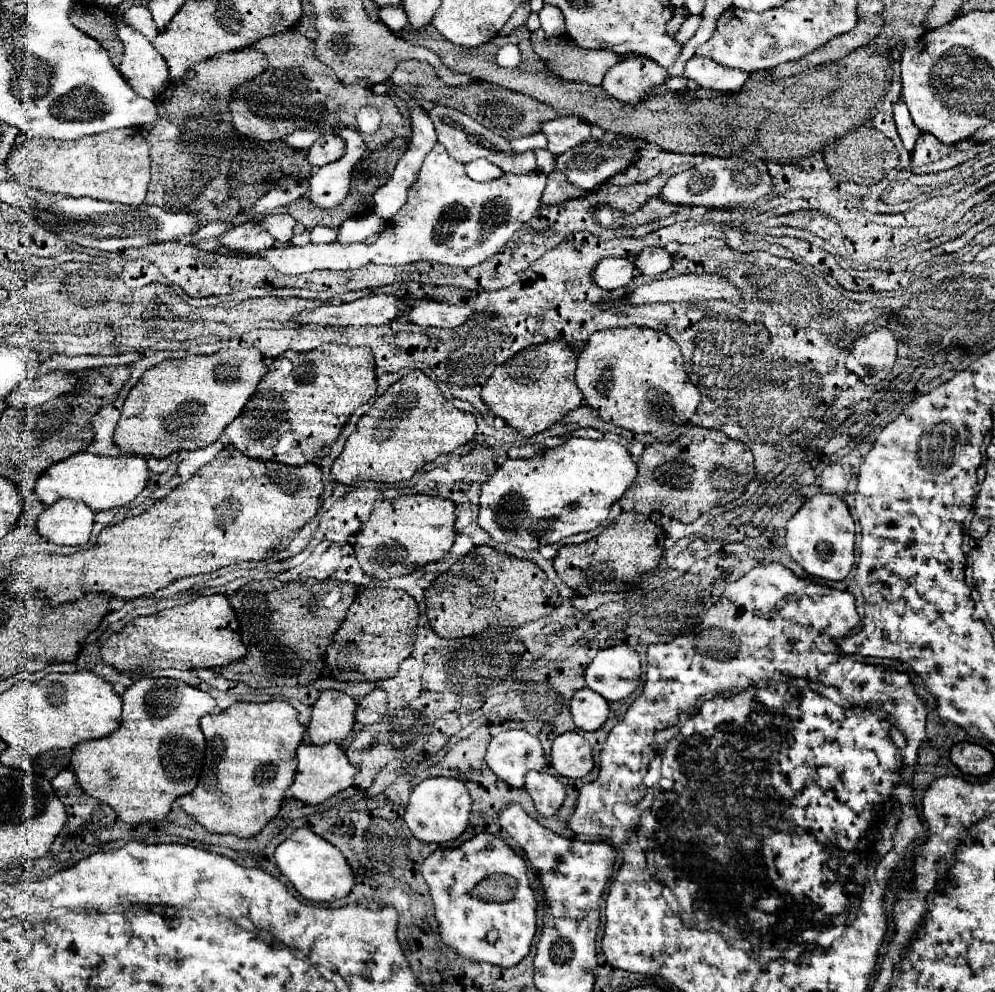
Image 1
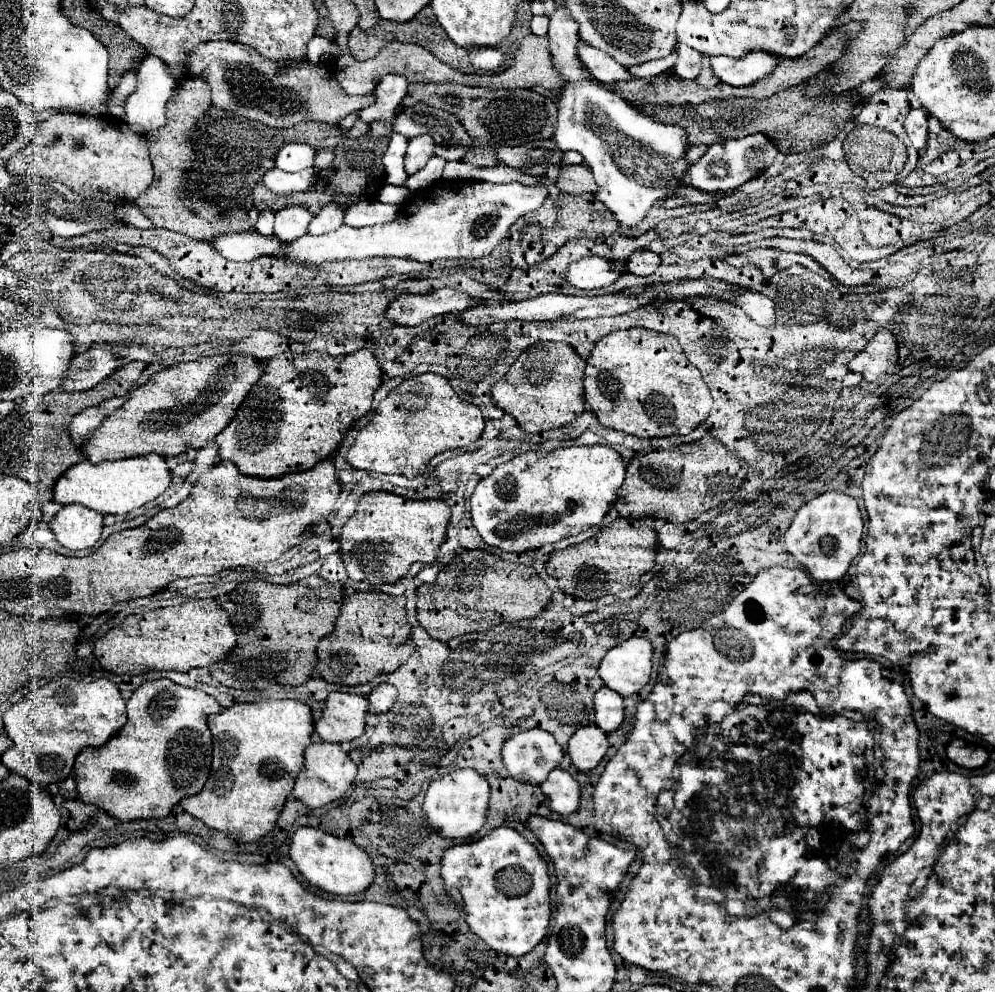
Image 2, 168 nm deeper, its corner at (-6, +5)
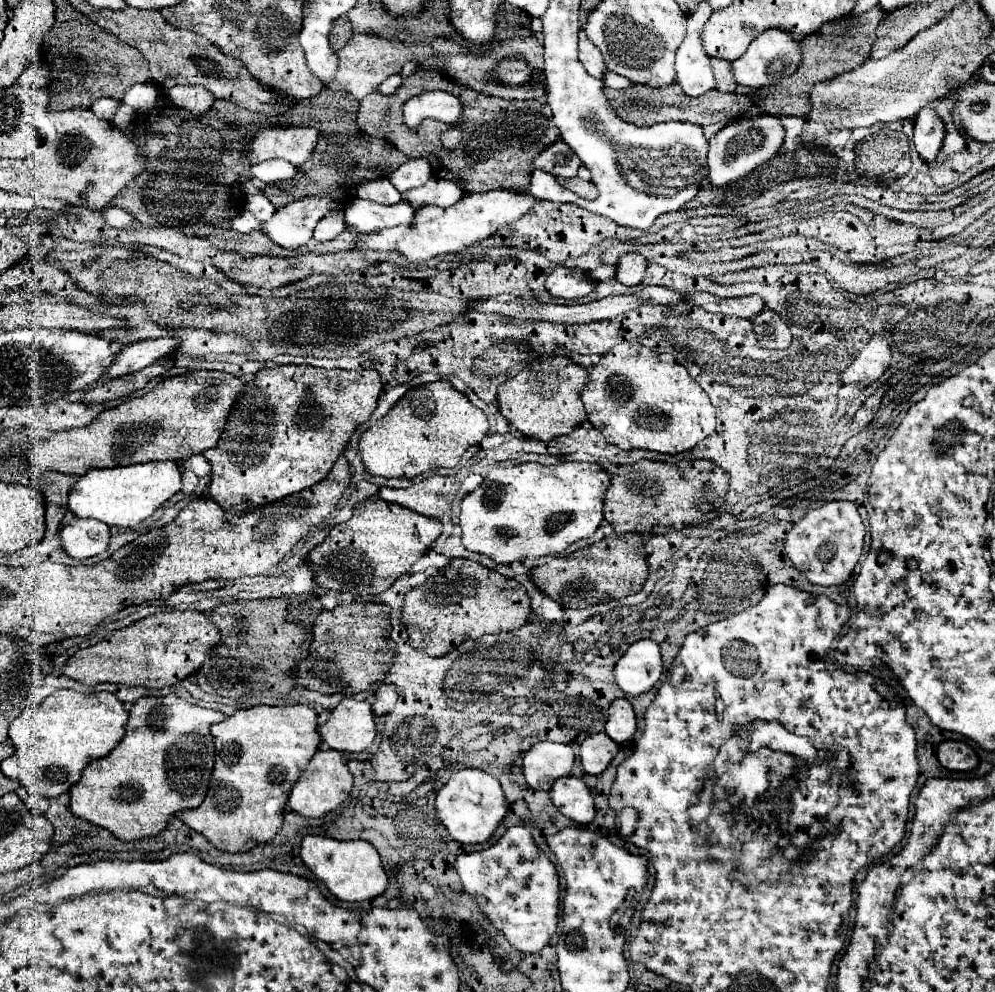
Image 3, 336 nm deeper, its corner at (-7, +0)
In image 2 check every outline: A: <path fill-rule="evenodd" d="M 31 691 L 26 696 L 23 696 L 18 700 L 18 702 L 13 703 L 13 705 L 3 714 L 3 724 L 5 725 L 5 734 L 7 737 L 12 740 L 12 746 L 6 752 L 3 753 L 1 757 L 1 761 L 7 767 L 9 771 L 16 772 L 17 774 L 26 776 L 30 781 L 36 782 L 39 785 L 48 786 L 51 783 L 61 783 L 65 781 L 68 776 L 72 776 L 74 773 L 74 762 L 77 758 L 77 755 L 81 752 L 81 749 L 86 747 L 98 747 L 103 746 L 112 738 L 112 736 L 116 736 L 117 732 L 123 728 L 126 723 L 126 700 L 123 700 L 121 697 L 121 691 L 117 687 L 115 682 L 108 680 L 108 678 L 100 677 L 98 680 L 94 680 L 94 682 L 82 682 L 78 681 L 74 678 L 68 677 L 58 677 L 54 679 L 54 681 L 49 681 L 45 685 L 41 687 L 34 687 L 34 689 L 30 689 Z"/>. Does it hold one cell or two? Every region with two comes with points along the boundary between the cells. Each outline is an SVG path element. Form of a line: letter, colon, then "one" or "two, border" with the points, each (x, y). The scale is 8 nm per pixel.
A: one

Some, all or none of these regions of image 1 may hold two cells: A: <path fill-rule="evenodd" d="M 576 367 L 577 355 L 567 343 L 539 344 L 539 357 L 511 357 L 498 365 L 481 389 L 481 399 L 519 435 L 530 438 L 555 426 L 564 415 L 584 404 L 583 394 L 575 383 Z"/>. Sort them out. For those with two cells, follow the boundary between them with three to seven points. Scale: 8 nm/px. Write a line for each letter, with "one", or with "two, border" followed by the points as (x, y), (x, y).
A: one

